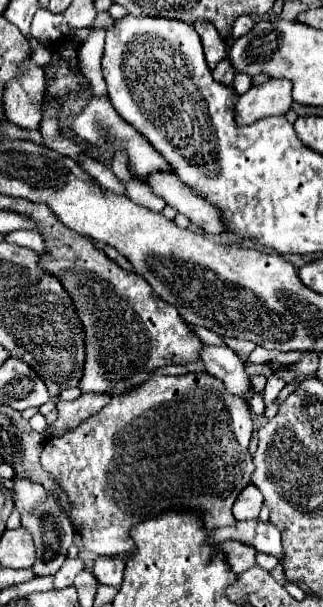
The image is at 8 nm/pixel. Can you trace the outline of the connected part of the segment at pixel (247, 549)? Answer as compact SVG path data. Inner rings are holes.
M226 540L218 546L218 550L224 552L232 572L236 572L236 574L246 572L248 568L256 566L256 550L252 546L246 546L236 540Z

